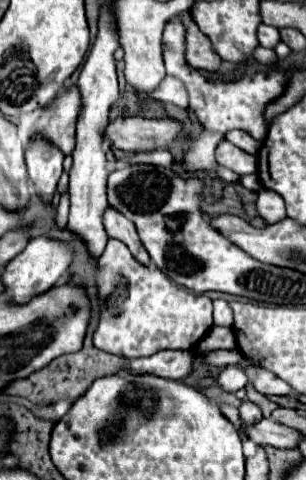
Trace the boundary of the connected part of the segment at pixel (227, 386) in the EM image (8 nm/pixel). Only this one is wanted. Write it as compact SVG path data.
M229 365L223 367L217 375L217 385L227 391L227 393L237 393L239 389L243 389L247 385L247 371L239 365Z

